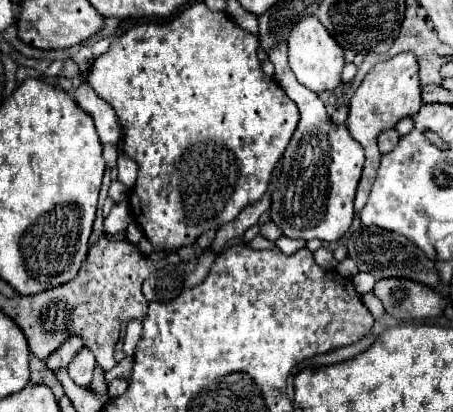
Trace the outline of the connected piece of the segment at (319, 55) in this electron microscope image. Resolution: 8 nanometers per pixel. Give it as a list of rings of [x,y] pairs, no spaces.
[[[303,16],[297,24],[293,24],[291,34],[287,38],[287,46],[289,46],[289,68],[303,86],[307,86],[313,92],[321,92],[333,90],[335,86],[341,84],[341,70],[345,64],[343,50],[331,38],[331,34],[325,30],[317,16]]]

